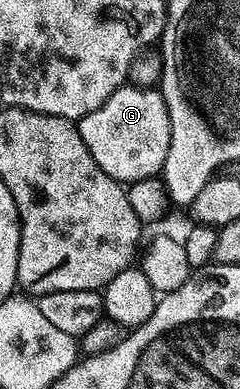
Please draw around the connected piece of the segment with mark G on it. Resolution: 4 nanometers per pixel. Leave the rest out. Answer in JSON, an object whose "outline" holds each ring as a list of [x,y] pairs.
{"outline":[[[129,89],[114,91],[95,111],[76,122],[87,151],[99,163],[99,167],[111,179],[122,183],[143,181],[156,177],[165,168],[169,150],[169,112],[162,94],[153,89]]]}

